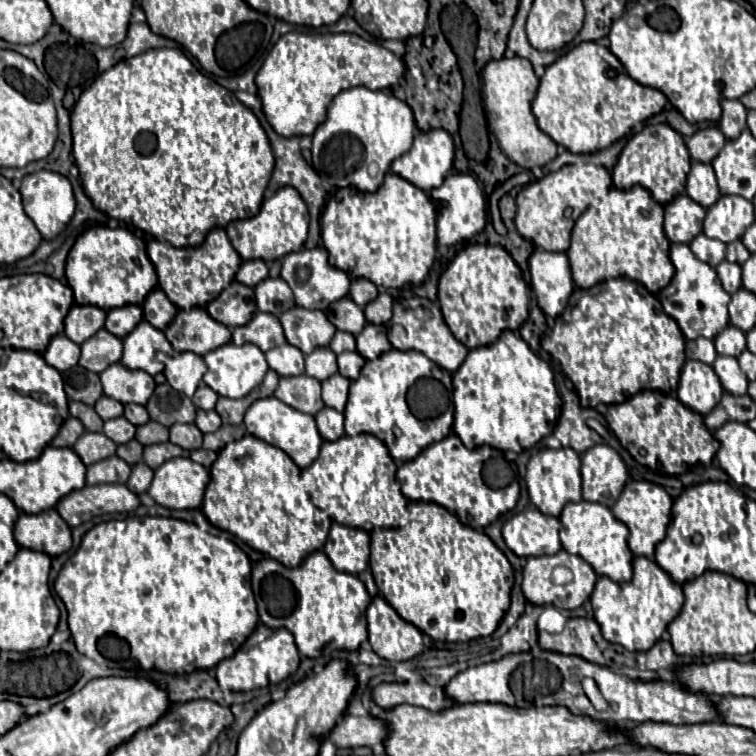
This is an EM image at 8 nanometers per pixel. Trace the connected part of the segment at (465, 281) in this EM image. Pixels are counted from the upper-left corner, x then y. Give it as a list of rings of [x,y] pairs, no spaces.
[[[487,244],[467,246],[463,252],[455,256],[455,260],[449,264],[449,268],[441,274],[439,280],[439,304],[441,304],[441,312],[445,310],[445,322],[449,330],[469,350],[493,344],[503,330],[513,330],[513,332],[519,330],[529,316],[527,284],[521,278],[519,266],[513,262],[513,258],[505,248],[487,246]]]

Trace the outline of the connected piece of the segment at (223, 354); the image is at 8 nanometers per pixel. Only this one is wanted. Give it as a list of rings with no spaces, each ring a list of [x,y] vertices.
[[[229,342],[229,344],[223,344],[223,346],[219,346],[217,350],[205,354],[203,360],[205,360],[205,364],[207,364],[207,372],[205,372],[205,376],[203,376],[203,382],[205,382],[209,388],[213,388],[219,396],[233,398],[233,400],[235,400],[235,398],[243,398],[243,396],[247,396],[253,388],[257,388],[257,386],[263,382],[263,378],[265,378],[265,374],[267,374],[267,370],[269,370],[269,366],[267,366],[267,362],[265,362],[265,354],[263,354],[255,344],[235,346],[233,342]]]

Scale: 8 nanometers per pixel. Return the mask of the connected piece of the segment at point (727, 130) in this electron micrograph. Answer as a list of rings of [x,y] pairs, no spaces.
[[[721,100],[721,108],[723,108],[723,116],[719,120],[719,128],[725,134],[725,138],[733,140],[741,134],[741,130],[747,126],[747,108],[739,102],[739,100]]]

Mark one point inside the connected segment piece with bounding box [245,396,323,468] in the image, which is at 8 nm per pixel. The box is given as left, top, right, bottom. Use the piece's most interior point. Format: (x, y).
(270, 420)

